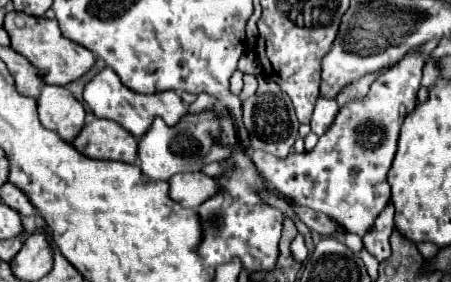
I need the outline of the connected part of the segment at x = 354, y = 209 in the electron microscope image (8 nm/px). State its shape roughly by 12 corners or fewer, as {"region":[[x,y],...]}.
{"region":[[408,53],[340,107],[312,151],[254,165],[302,207],[364,235],[418,105]]}

